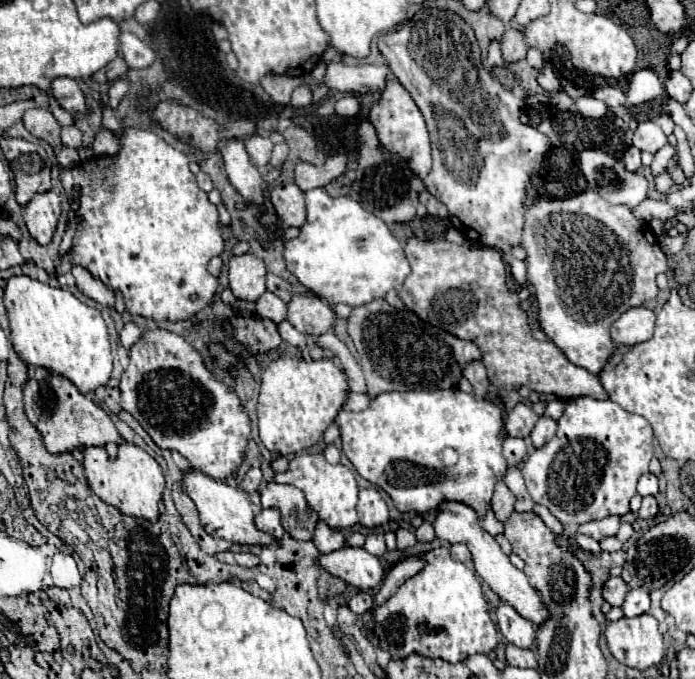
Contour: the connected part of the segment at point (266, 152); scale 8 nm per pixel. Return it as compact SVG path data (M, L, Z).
M251 137L251 139L245 141L245 147L247 147L247 153L249 153L251 161L253 161L257 167L269 165L271 149L273 149L273 143L271 143L269 139L263 139L263 137Z

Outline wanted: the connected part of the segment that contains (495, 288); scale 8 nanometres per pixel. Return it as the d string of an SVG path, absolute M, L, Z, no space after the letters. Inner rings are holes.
M411 237L405 245L405 255L411 265L411 275L399 289L399 299L421 321L433 323L433 327L441 327L459 339L473 341L485 355L485 369L495 387L519 389L527 385L531 391L553 393L559 399L583 395L607 399L597 375L583 367L575 367L555 343L531 337L527 313L519 307L517 293L507 289L506 265L497 249L469 249L443 239Z

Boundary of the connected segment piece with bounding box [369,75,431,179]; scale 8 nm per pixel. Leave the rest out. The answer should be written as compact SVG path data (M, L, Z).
M389 75L389 83L385 85L385 91L381 91L379 101L371 107L369 121L377 131L379 147L383 151L393 151L395 155L401 155L409 163L409 167L413 167L413 171L417 171L417 177L425 179L425 175L431 171L431 147L429 147L427 127L425 127L423 115L417 109L415 101L399 85L399 81L393 75Z

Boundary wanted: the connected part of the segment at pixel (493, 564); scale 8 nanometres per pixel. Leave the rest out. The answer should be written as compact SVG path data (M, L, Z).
M445 503L439 511L437 511L437 519L433 523L435 533L439 539L449 541L449 543L465 543L473 555L473 563L475 563L475 571L479 573L479 577L503 599L507 601L521 617L525 617L527 621L531 621L533 625L541 625L545 623L545 619L549 619L549 609L545 607L545 603L541 603L541 595L537 595L537 589L529 583L527 575L523 571L519 571L517 567L511 565L509 557L499 549L497 541L485 533L479 525L479 519L475 515L475 511L463 503Z

